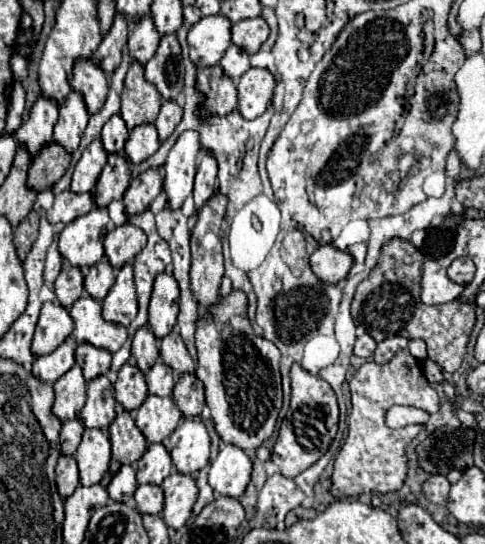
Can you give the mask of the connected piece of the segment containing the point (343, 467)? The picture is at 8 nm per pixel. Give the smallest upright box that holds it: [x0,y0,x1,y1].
[331,351,439,497]

